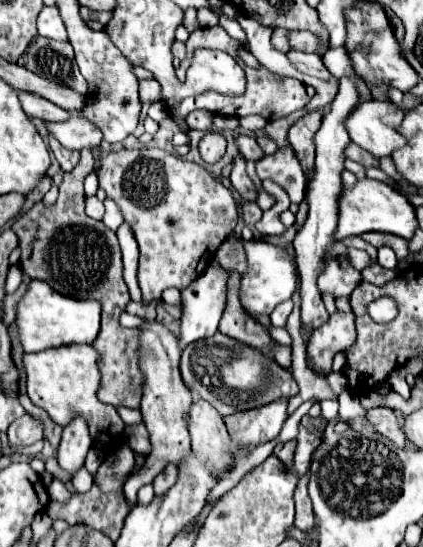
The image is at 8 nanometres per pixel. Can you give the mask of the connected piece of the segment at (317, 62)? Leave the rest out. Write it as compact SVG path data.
M289 51L287 53L289 61L305 75L311 75L311 77L319 77L319 79L325 79L329 81L331 79L331 73L327 71L327 67L323 65L323 57L317 55L317 53L301 53L301 51Z

